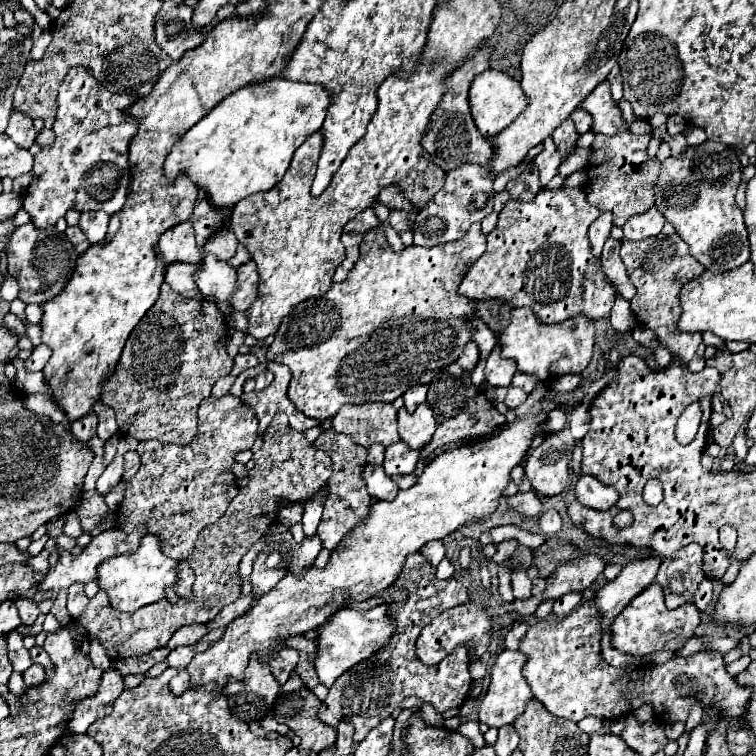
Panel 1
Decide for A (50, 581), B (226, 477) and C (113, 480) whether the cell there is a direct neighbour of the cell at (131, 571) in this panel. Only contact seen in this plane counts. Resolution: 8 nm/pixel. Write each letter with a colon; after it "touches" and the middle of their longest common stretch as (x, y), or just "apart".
A: touches (118, 555)
B: touches (161, 548)
C: apart

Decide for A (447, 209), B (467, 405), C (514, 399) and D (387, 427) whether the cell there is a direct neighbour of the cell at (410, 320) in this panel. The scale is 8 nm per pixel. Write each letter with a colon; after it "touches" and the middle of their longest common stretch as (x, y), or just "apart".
A: touches (448, 241)
B: touches (450, 363)
C: apart
D: touches (360, 402)

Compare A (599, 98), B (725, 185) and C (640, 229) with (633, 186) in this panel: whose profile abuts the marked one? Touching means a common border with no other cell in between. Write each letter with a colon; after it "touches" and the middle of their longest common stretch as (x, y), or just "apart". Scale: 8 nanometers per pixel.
A: touches (611, 135)
B: touches (653, 185)
C: touches (637, 214)

